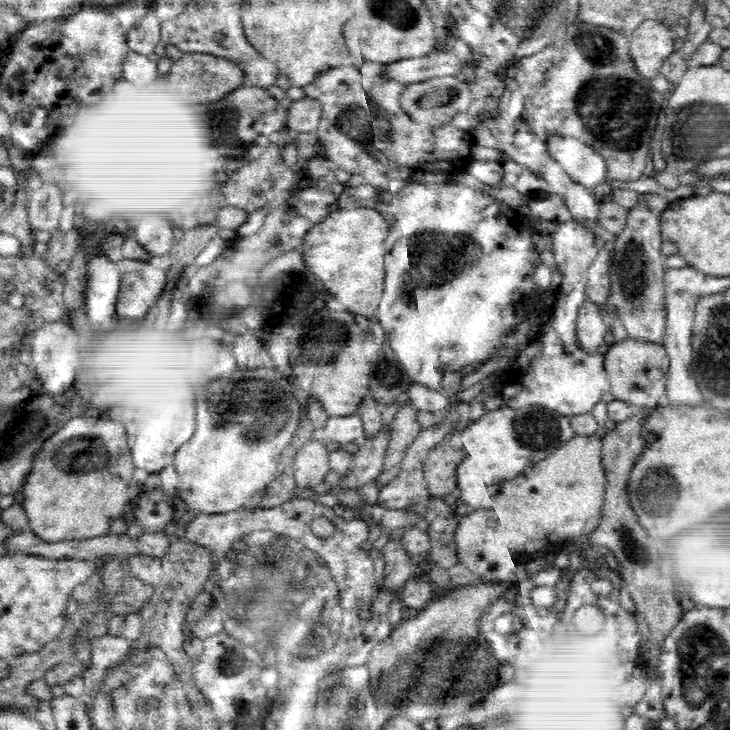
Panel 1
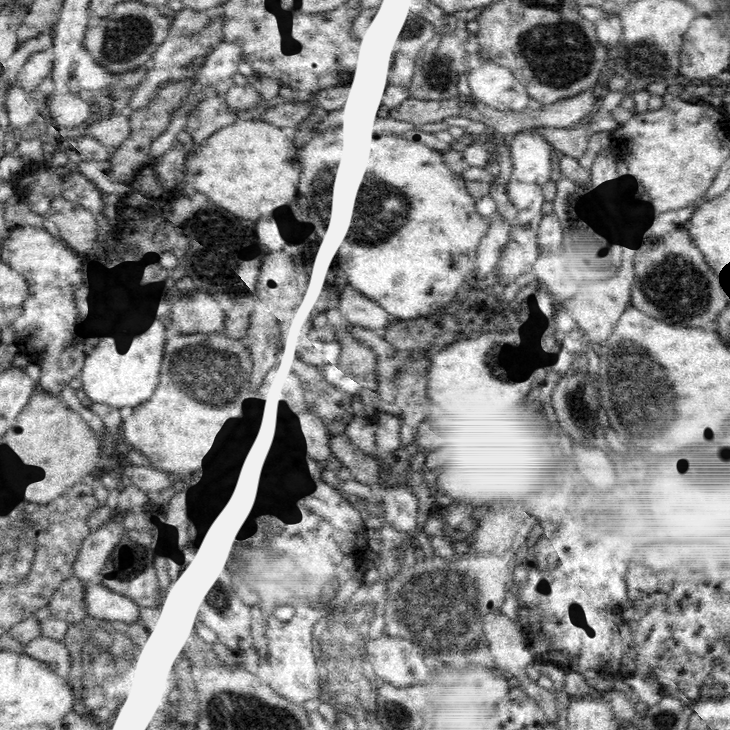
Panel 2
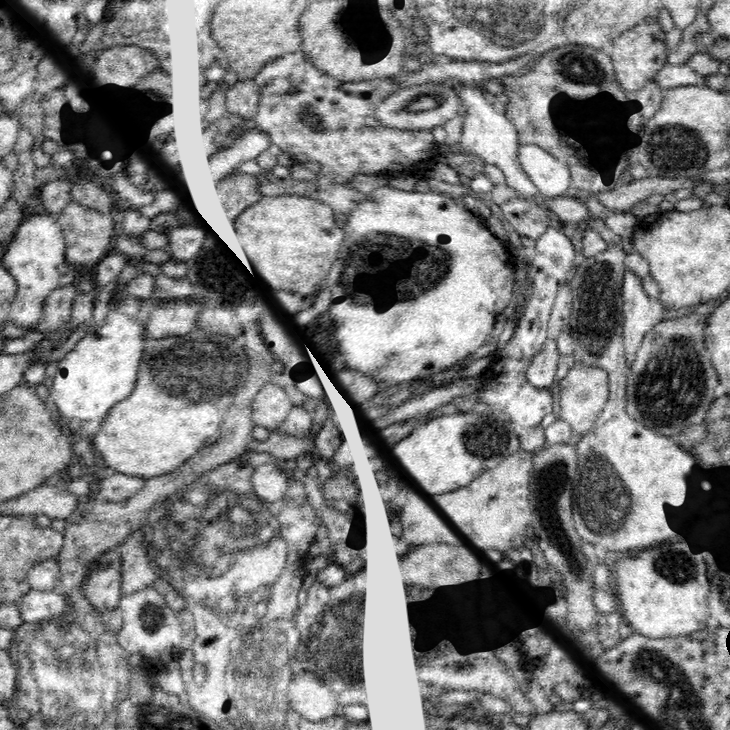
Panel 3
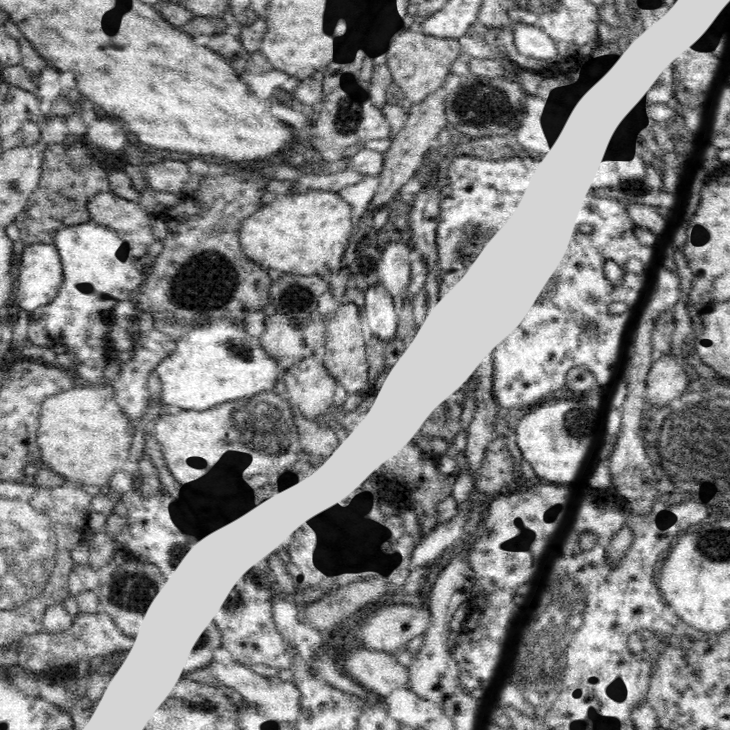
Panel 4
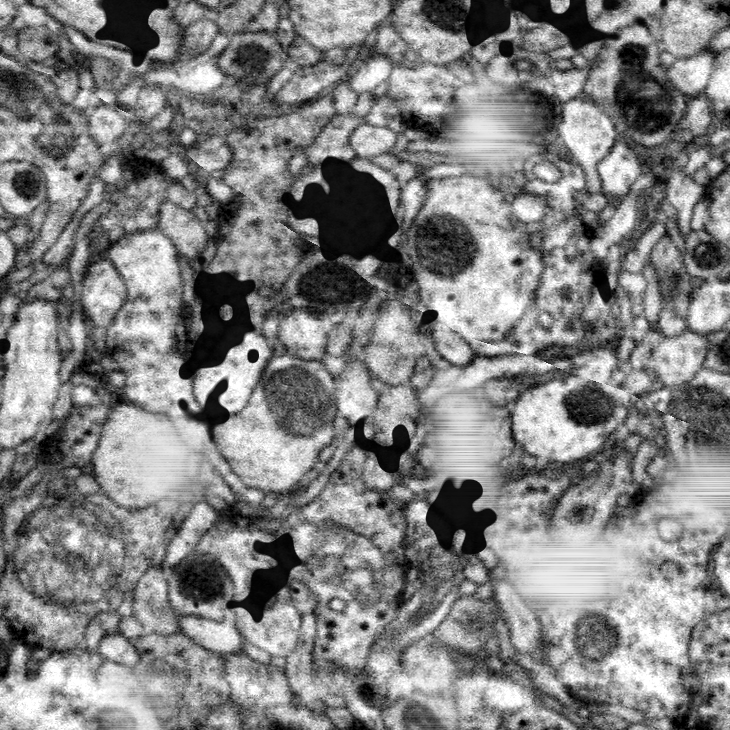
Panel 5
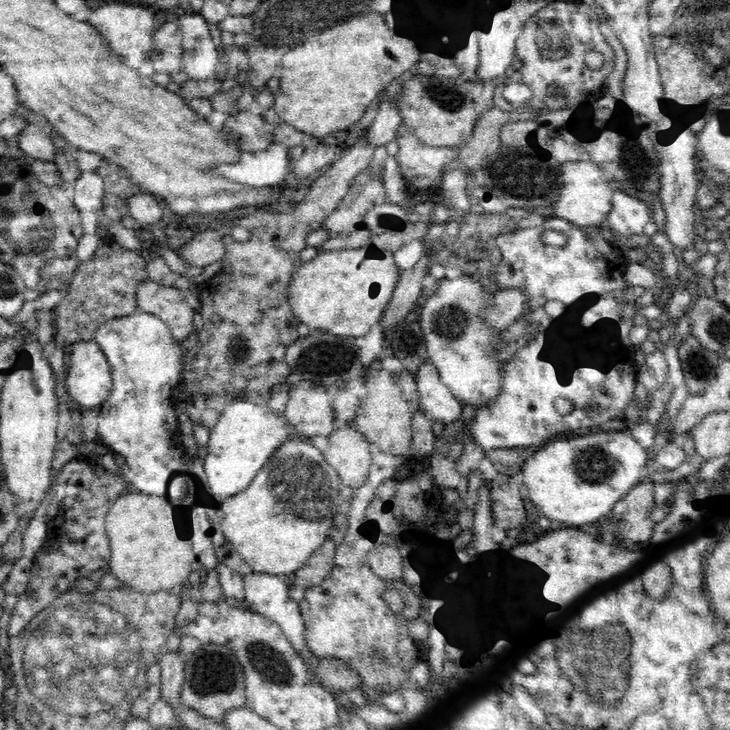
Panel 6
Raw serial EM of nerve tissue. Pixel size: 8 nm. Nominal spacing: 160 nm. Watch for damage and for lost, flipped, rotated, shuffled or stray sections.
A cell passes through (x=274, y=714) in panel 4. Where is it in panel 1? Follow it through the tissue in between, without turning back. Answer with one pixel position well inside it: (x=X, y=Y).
(x=107, y=650)

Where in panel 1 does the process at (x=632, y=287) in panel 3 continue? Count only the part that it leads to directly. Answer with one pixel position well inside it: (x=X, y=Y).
(x=684, y=286)

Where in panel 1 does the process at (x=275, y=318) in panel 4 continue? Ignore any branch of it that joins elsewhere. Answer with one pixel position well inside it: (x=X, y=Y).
(x=210, y=359)

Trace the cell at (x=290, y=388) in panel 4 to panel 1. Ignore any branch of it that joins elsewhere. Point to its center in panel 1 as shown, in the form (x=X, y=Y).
(x=313, y=463)

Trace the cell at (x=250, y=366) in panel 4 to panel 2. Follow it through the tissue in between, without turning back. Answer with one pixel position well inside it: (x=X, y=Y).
(x=122, y=373)

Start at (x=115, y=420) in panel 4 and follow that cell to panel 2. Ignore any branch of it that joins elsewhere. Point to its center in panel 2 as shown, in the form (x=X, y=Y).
(x=51, y=448)

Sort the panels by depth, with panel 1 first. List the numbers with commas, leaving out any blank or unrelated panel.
1, 3, 2, 5, 6, 4

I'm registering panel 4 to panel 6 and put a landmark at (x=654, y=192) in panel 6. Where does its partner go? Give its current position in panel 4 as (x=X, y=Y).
(x=663, y=170)

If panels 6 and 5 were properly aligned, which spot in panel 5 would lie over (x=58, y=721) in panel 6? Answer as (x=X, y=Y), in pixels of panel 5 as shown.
(x=35, y=612)

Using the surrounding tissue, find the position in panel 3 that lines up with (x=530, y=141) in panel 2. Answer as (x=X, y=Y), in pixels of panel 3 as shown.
(x=563, y=217)

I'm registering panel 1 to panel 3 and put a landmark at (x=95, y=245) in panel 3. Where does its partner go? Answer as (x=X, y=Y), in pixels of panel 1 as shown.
(x=152, y=289)

